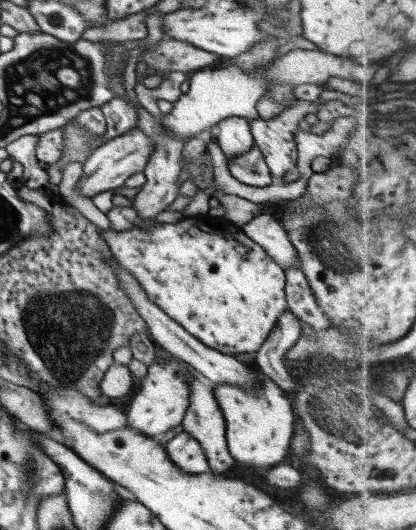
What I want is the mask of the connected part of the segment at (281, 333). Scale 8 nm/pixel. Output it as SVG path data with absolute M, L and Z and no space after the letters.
M288 309L276 320L264 343L255 351L255 365L288 395L299 390L293 374L282 365L283 355L301 335L299 320Z

